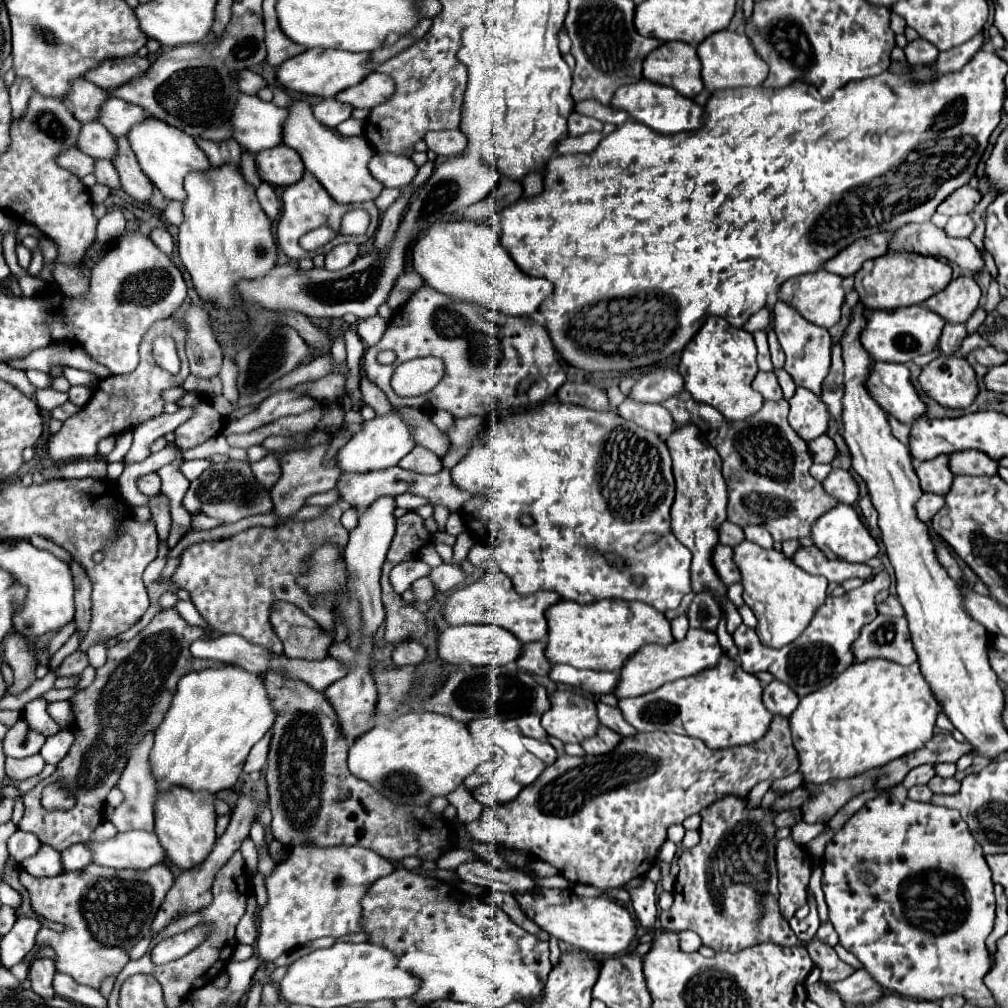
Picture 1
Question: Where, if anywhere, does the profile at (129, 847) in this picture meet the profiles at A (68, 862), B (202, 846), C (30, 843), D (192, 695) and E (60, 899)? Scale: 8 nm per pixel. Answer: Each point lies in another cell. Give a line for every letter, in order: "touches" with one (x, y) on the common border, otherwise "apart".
A: touches (88, 851)
B: touches (160, 844)
C: apart
D: apart
E: touches (127, 868)

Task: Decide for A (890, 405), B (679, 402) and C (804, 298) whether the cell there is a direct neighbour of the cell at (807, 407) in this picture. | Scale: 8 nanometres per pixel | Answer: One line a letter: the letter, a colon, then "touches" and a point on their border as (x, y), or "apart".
A: apart
B: touches (792, 427)
C: apart

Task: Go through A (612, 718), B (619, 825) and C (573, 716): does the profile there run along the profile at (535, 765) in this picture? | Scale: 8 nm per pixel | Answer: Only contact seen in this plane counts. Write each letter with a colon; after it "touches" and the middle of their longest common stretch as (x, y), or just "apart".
A: apart
B: touches (536, 778)
C: apart

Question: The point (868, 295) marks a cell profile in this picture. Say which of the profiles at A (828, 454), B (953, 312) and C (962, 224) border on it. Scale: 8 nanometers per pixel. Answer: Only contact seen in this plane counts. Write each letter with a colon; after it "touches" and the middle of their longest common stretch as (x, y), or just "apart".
A: apart
B: touches (936, 292)
C: apart

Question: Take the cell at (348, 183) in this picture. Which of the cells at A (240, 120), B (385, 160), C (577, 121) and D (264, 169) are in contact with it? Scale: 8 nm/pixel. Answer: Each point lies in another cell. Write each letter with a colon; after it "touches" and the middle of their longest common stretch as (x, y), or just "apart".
A: touches (283, 123)
B: touches (371, 173)
C: apart
D: touches (296, 153)

